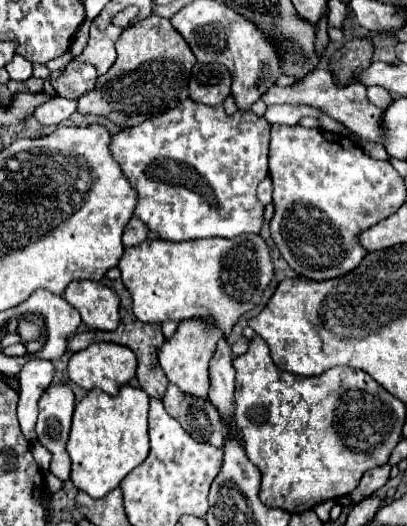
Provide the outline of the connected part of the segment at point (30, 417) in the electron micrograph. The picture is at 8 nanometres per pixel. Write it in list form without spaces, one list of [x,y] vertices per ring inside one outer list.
[[[30,360],[24,364],[18,374],[20,380],[20,400],[18,400],[18,420],[26,440],[36,442],[36,416],[38,416],[38,398],[52,384],[54,366],[46,360]]]

